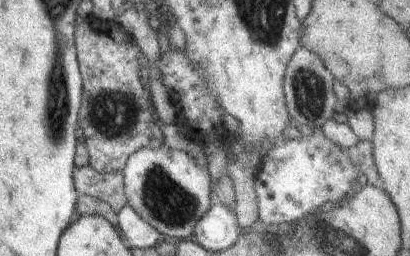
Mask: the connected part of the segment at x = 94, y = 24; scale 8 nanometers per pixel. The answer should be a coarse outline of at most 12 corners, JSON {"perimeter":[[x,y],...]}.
{"perimeter":[[78,20],[78,127],[88,165],[123,171],[165,145],[141,49],[117,21]]}

